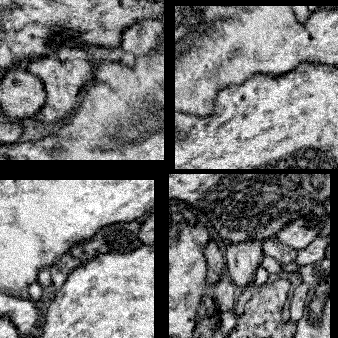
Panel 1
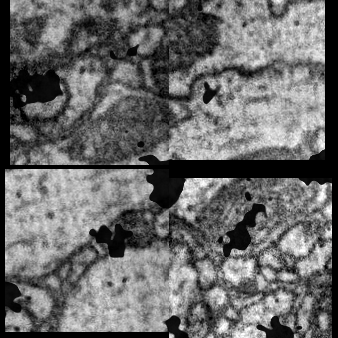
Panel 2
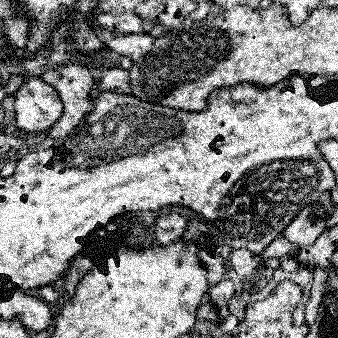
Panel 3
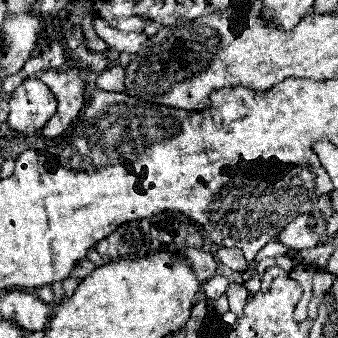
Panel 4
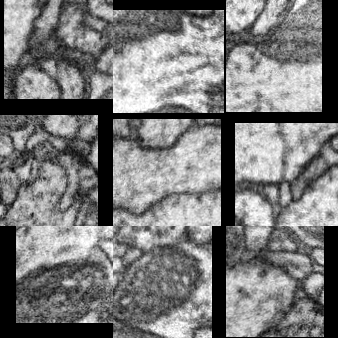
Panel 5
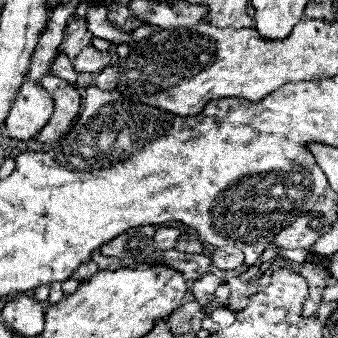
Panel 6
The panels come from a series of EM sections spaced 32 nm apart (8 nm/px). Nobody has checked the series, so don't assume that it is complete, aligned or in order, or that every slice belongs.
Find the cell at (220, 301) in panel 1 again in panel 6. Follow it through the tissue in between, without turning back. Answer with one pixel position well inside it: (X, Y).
(206, 286)

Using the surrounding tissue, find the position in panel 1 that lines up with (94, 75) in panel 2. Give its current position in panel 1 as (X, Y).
(73, 73)

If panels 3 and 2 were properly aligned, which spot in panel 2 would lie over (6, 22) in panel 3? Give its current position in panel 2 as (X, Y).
(22, 23)

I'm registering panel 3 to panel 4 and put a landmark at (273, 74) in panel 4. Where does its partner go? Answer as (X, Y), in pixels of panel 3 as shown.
(278, 73)

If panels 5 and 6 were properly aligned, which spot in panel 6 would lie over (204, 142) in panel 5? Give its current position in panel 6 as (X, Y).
(315, 35)

